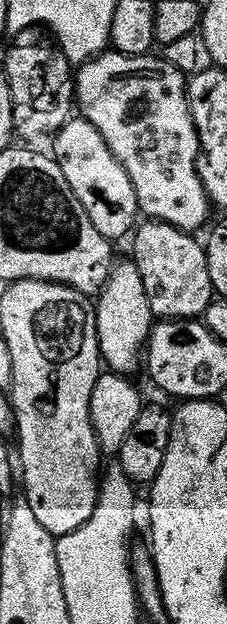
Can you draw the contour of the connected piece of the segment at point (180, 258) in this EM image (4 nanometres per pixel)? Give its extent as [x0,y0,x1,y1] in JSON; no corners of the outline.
[135,223,211,318]

